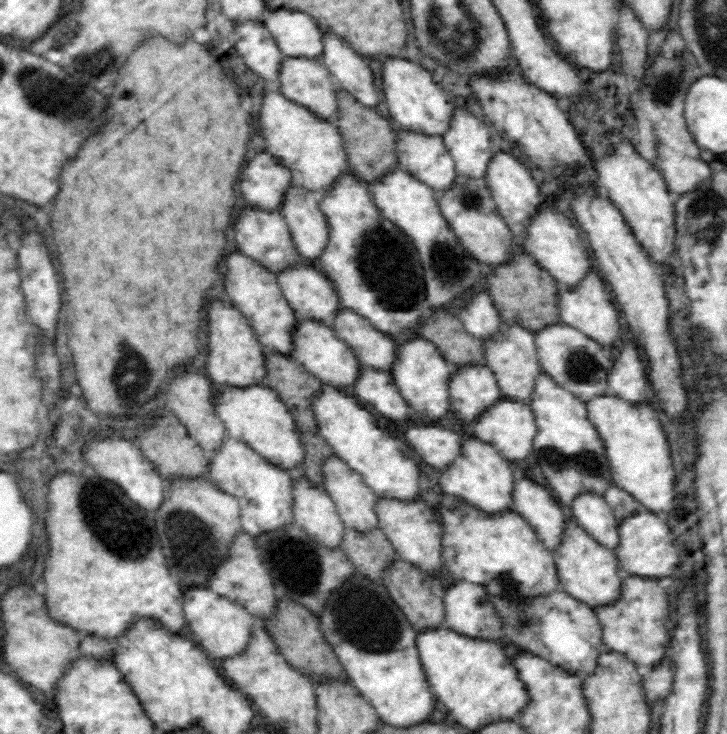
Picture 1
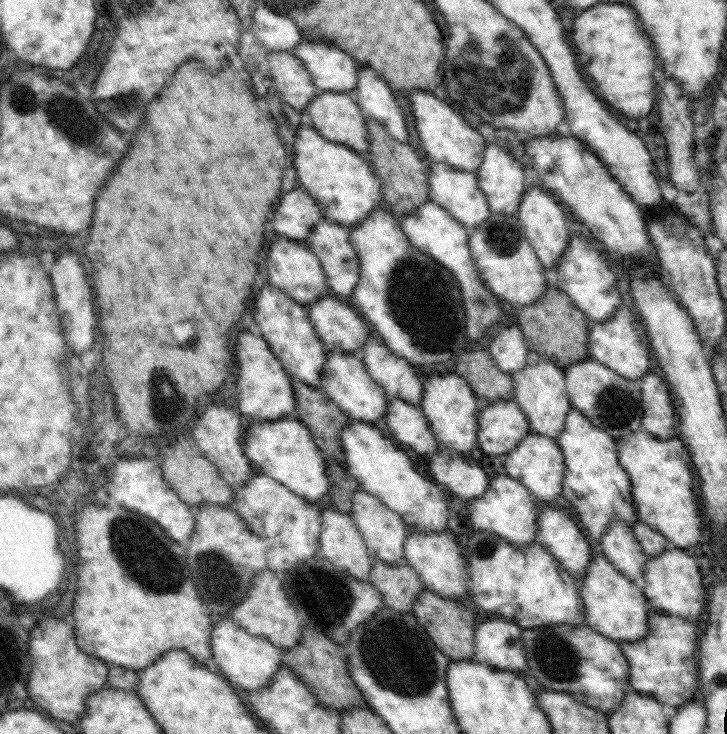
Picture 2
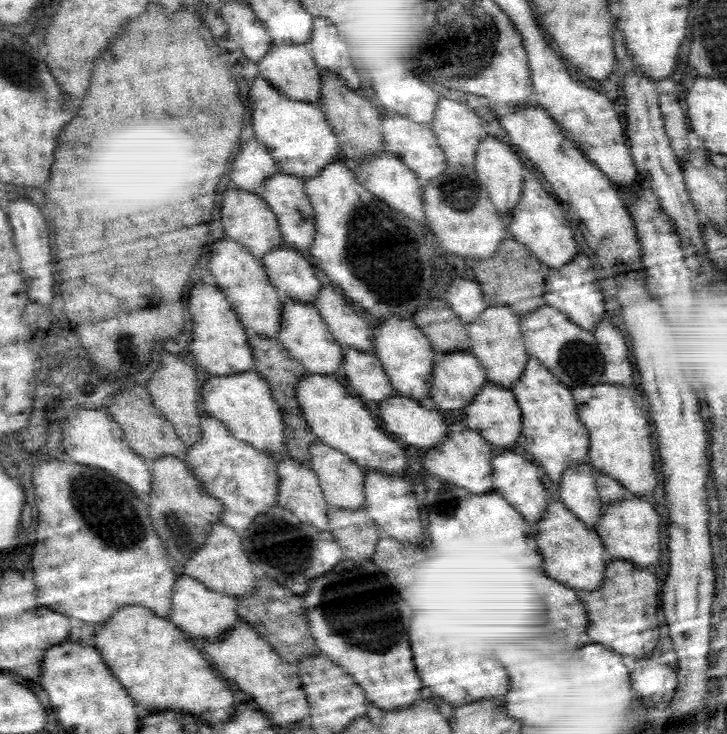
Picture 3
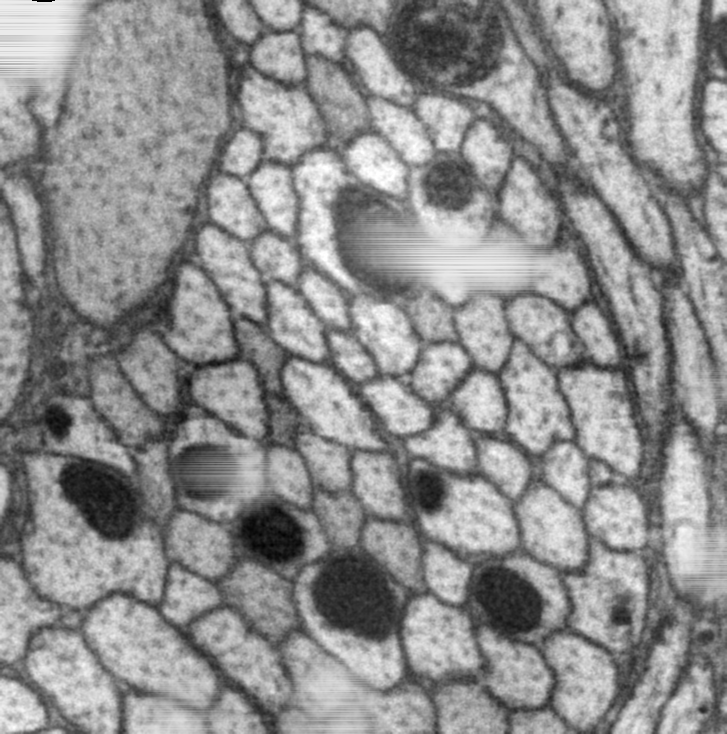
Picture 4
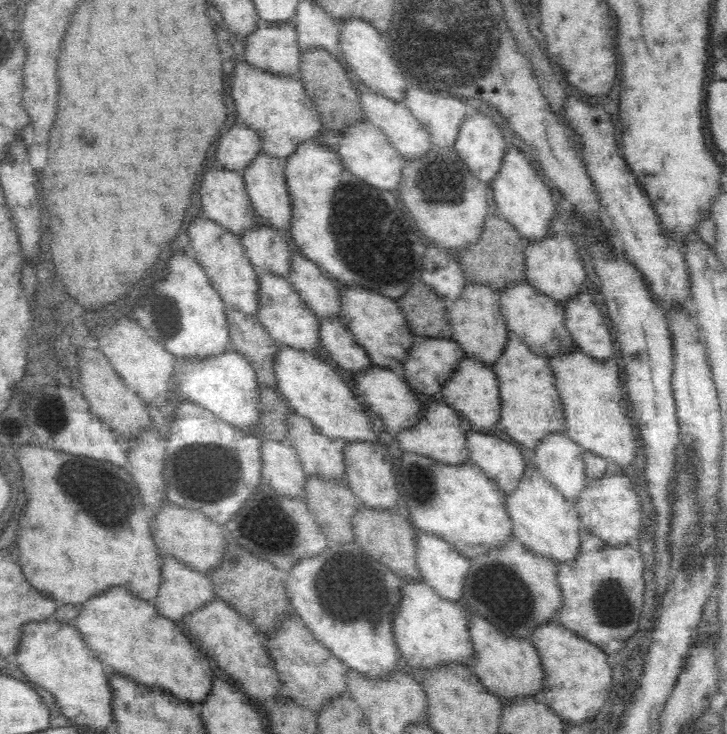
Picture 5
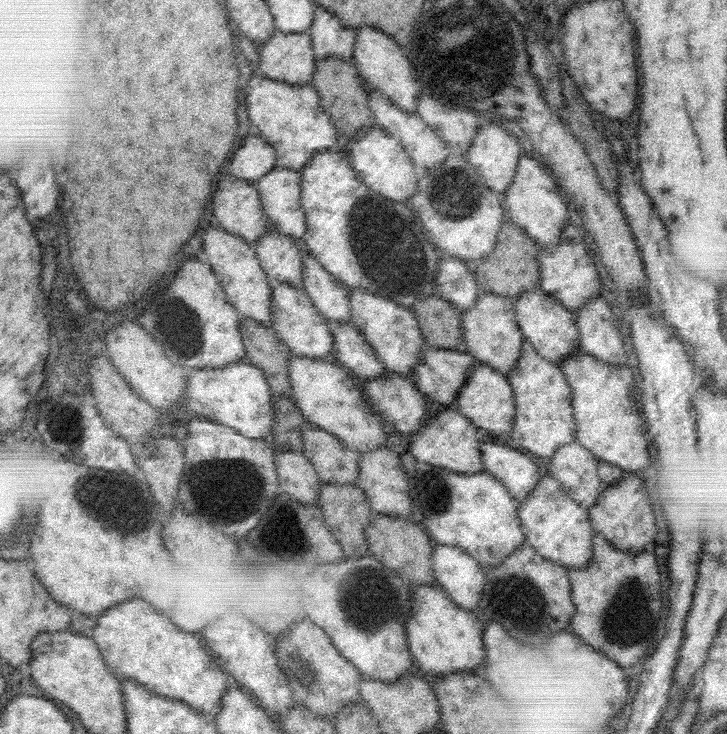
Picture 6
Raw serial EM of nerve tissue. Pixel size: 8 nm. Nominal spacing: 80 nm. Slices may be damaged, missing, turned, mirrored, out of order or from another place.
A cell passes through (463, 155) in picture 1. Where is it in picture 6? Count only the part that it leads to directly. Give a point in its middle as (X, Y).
(457, 127)

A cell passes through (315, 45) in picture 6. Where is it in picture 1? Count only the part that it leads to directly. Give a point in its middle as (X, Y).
(352, 72)

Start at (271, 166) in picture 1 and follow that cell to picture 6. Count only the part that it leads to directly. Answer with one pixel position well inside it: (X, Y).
(256, 158)

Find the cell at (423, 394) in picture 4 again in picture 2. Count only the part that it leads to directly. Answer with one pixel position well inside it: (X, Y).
(501, 424)

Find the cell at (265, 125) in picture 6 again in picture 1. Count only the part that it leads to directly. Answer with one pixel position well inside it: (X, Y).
(313, 150)

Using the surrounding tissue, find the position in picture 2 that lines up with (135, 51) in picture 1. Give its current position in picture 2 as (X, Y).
(174, 90)

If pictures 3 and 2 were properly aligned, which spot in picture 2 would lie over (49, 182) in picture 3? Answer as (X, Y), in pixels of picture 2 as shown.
(87, 220)

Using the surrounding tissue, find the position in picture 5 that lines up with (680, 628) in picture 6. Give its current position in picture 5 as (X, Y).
(659, 612)

